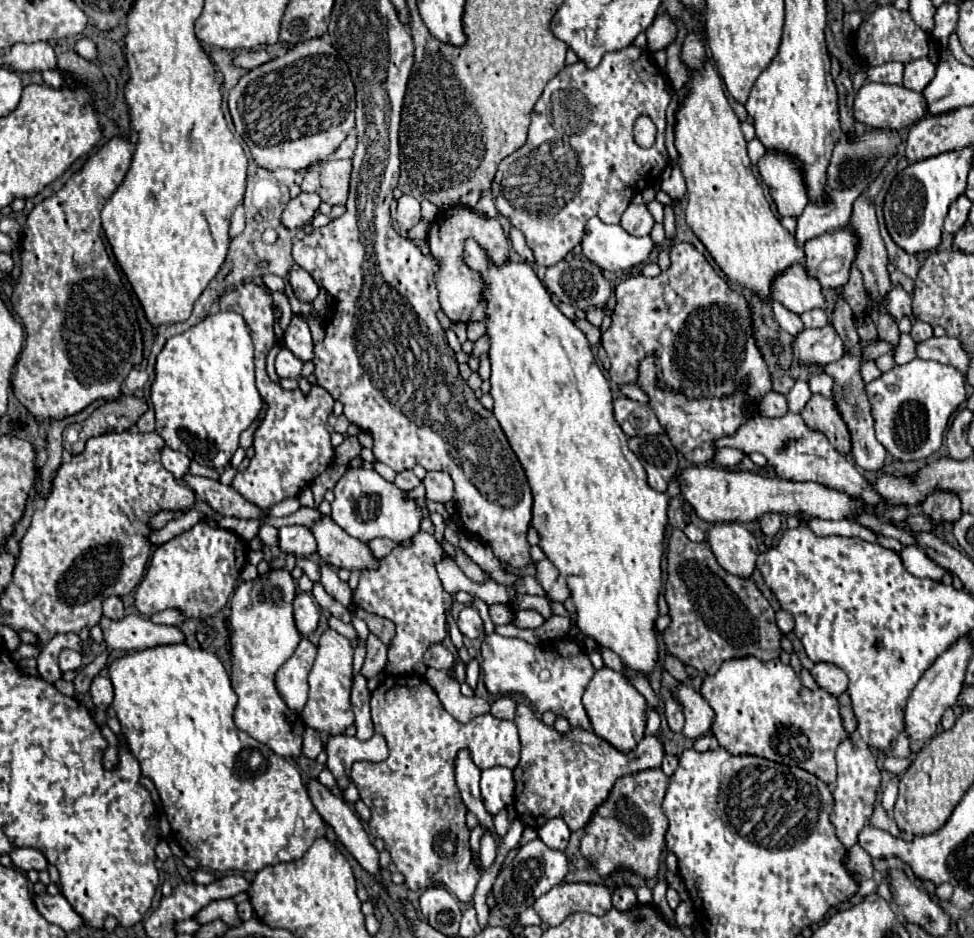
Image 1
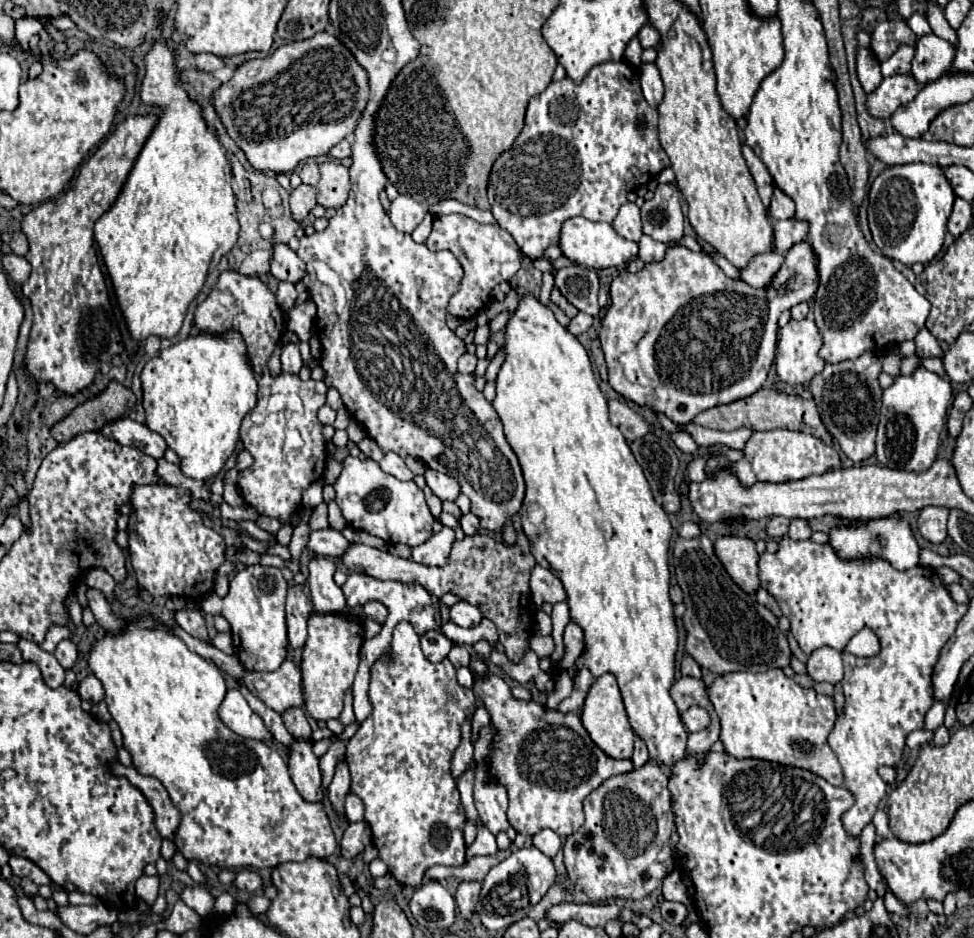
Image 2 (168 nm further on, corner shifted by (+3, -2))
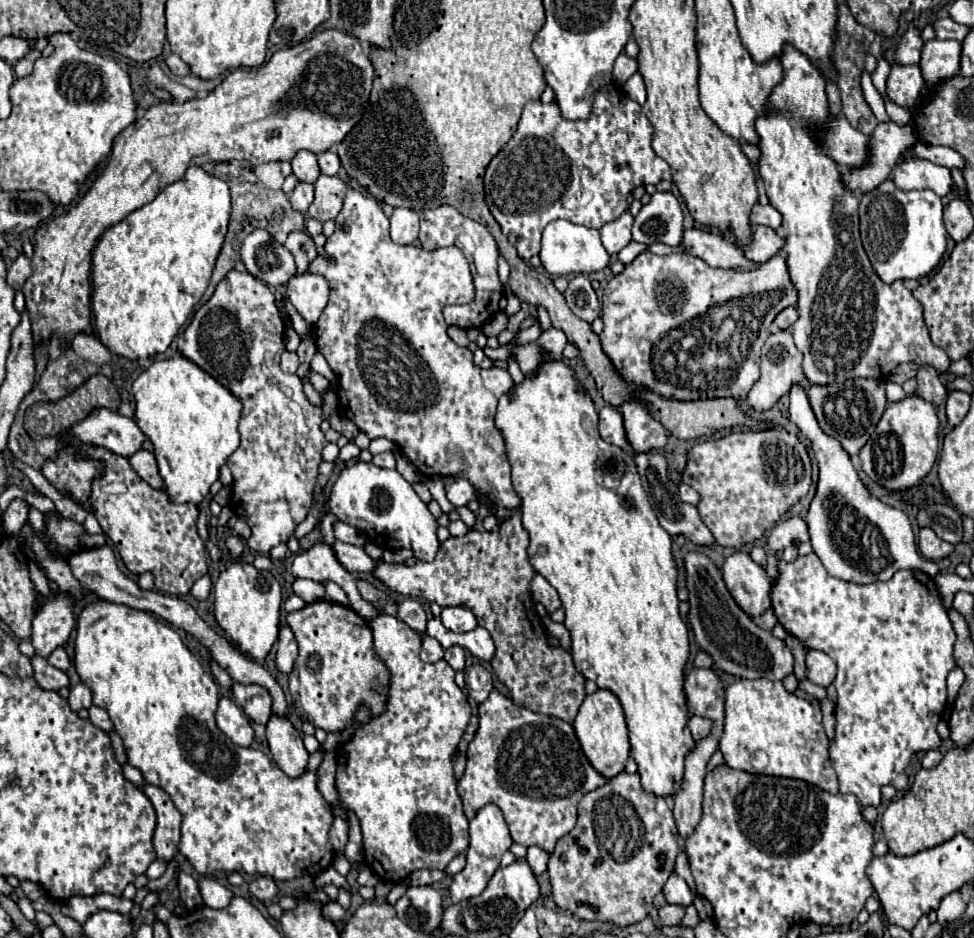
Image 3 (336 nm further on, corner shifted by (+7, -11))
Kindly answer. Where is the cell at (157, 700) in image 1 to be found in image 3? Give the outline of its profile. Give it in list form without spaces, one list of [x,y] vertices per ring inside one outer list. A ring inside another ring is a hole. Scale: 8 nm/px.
[[[91,603],[87,605],[81,615],[79,615],[79,625],[77,625],[77,639],[75,639],[75,669],[81,677],[81,681],[91,689],[93,693],[93,705],[105,709],[109,713],[109,719],[113,721],[113,727],[117,731],[117,735],[123,739],[125,745],[125,753],[127,753],[127,761],[129,765],[137,767],[143,773],[145,783],[161,787],[163,791],[169,793],[169,797],[173,799],[175,807],[179,809],[179,813],[183,815],[183,823],[181,823],[181,843],[179,843],[179,853],[183,857],[187,857],[187,861],[195,867],[197,873],[201,875],[211,875],[215,871],[227,871],[227,873],[247,873],[247,875],[269,875],[273,879],[279,881],[287,881],[287,879],[295,879],[295,877],[303,877],[307,869],[315,867],[325,853],[329,851],[329,825],[333,821],[333,813],[329,803],[323,799],[319,787],[317,787],[317,771],[307,771],[301,779],[289,779],[263,751],[257,749],[245,749],[239,745],[233,745],[229,737],[225,737],[217,725],[215,725],[215,711],[217,711],[217,703],[219,703],[219,691],[217,691],[217,683],[211,675],[207,675],[201,667],[201,663],[197,661],[195,655],[191,655],[191,651],[183,645],[181,637],[167,627],[163,621],[159,621],[157,617],[153,617],[147,611],[137,611],[131,609],[127,605],[119,605],[119,603]]]

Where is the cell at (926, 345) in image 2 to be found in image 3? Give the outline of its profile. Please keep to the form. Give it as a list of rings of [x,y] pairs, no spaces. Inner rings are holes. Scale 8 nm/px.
[[[921,365],[917,373],[917,393],[923,399],[929,399],[933,405],[939,405],[947,397],[947,389],[939,379],[939,371],[931,365]]]

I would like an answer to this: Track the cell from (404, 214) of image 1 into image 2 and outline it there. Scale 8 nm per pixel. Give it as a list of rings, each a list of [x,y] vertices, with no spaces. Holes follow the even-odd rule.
[[[397,196],[389,208],[393,226],[399,232],[407,232],[407,234],[411,234],[417,228],[417,224],[421,224],[425,214],[427,210],[419,202],[415,202],[411,196]]]

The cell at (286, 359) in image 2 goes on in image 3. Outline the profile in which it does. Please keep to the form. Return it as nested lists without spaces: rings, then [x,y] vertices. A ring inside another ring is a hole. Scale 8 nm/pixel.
[[[285,351],[285,353],[281,355],[281,369],[283,369],[285,373],[295,373],[297,367],[299,367],[297,353],[289,353],[289,351]]]

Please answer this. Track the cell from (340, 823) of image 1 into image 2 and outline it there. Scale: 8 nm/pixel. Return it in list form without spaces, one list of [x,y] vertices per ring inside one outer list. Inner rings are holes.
[[[293,738],[289,746],[289,774],[305,800],[323,800],[319,758],[313,754],[309,740]]]

